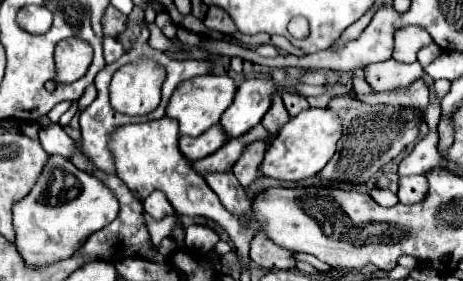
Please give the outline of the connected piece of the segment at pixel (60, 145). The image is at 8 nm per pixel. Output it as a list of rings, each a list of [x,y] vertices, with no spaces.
[[[50,125],[48,129],[40,129],[40,145],[44,147],[44,151],[48,153],[48,155],[54,155],[54,153],[58,153],[58,155],[62,155],[62,157],[66,157],[66,159],[70,159],[76,167],[80,167],[80,169],[84,169],[84,171],[92,171],[94,169],[94,165],[88,165],[84,159],[82,159],[82,155],[78,155],[78,153],[74,153],[72,151],[72,139],[64,133],[64,129],[60,127],[60,125]]]

